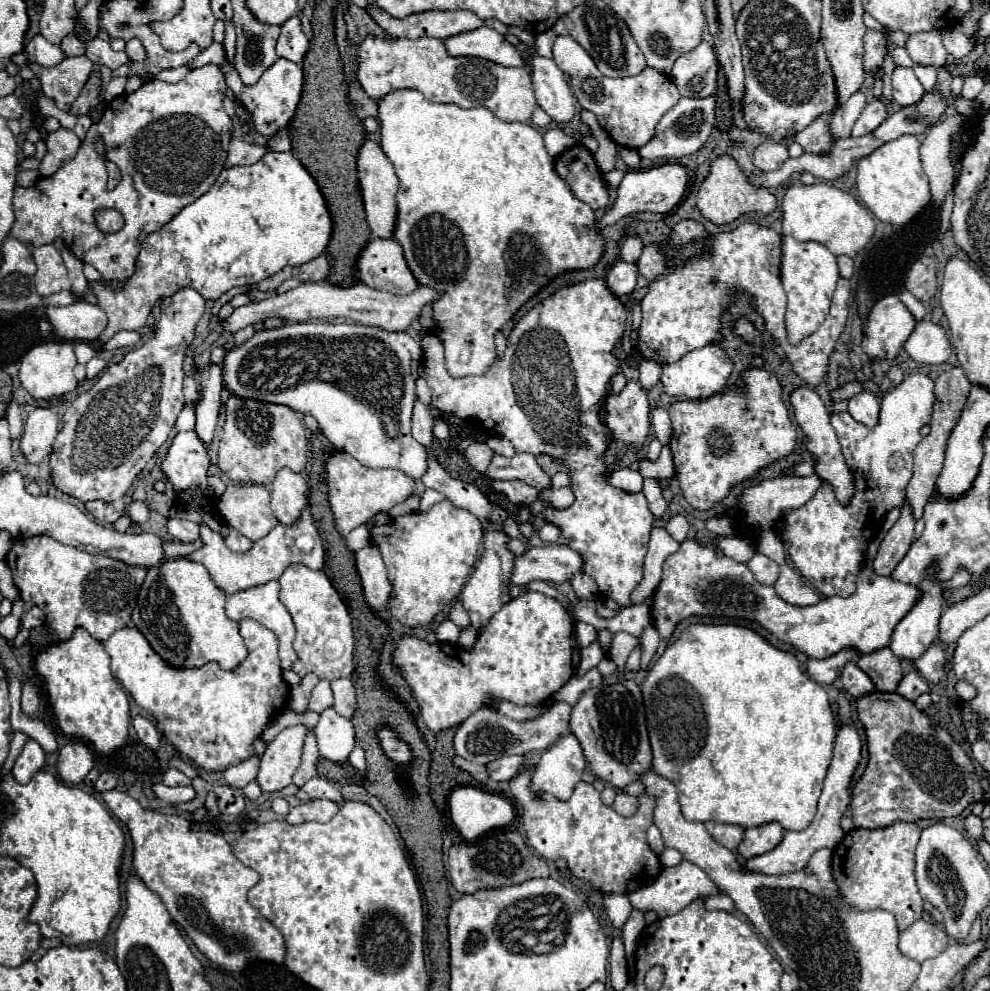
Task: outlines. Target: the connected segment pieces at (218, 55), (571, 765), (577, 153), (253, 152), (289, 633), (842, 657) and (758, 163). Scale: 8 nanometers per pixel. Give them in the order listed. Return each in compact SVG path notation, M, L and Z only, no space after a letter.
M212 42L208 48L204 48L192 62L190 62L190 68L200 68L204 64L216 64L218 66L218 60L226 60L224 56L224 46L218 44L218 42Z
M574 734L556 740L536 764L532 776L534 792L552 792L560 800L568 800L586 768L582 746Z
M574 146L560 154L556 158L556 172L570 184L574 196L592 210L604 210L608 206L608 188L592 154L584 146Z
M230 140L228 148L228 166L248 166L256 164L264 156L266 148L258 144L248 144L244 140Z
M270 580L266 584L260 584L260 586L254 586L254 588L248 588L248 590L242 590L242 592L236 592L236 594L230 594L228 600L226 600L226 614L228 618L240 622L244 618L252 618L256 622L260 622L262 626L270 628L278 640L280 640L280 660L282 660L282 668L288 670L292 668L292 664L296 662L296 652L292 648L292 642L294 642L294 634L296 634L296 628L294 628L294 622L292 622L292 616L290 612L286 610L286 606L278 600L278 590L280 590L280 584L278 580Z
M844 648L828 658L822 660L808 660L808 674L818 682L818 684L832 684L840 674L846 662L858 660L862 654L854 648Z
M764 142L754 150L752 162L758 170L778 170L788 160L788 146L782 142Z

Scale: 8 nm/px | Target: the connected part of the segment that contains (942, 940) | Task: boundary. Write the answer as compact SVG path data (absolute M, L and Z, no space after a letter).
M918 920L900 934L898 950L916 962L924 962L942 954L948 948L948 944L950 938L938 924Z

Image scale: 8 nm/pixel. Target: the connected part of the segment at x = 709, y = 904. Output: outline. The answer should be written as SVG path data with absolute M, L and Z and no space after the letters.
M716 894L716 896L708 896L706 898L706 908L708 910L726 910L726 912L734 912L734 902L730 896L726 894Z

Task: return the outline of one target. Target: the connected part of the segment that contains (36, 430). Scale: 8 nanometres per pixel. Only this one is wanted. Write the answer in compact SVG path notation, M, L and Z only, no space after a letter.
M34 408L24 424L20 450L32 464L42 462L52 452L52 442L58 434L58 416L50 408Z

